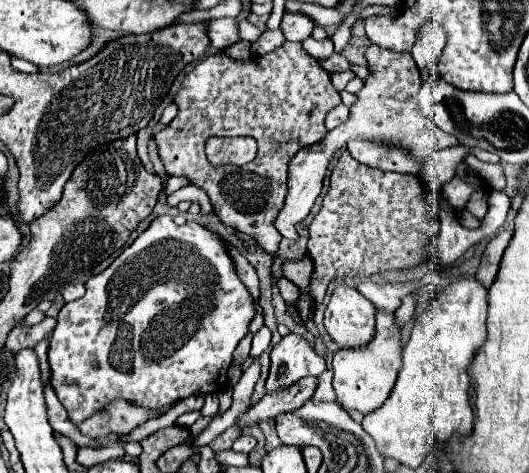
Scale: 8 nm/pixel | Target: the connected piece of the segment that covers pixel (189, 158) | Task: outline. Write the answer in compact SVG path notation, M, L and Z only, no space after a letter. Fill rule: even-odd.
M285 41L275 51L261 57L253 57L249 61L233 61L227 55L217 53L199 61L185 75L179 91L173 97L173 103L179 107L177 117L153 137L167 175L185 177L191 185L203 189L209 195L213 211L217 213L223 225L255 237L255 241L265 253L277 257L281 235L273 223L285 203L289 161L295 157L295 151L319 143L319 139L327 135L327 129L323 125L325 115L329 109L341 103L339 91L333 87L329 73L321 69L317 61L305 53L301 43ZM241 135L253 137L257 141L259 149L255 161L251 161L247 167L241 169L221 169L209 163L205 155L205 143L209 137L241 137Z

